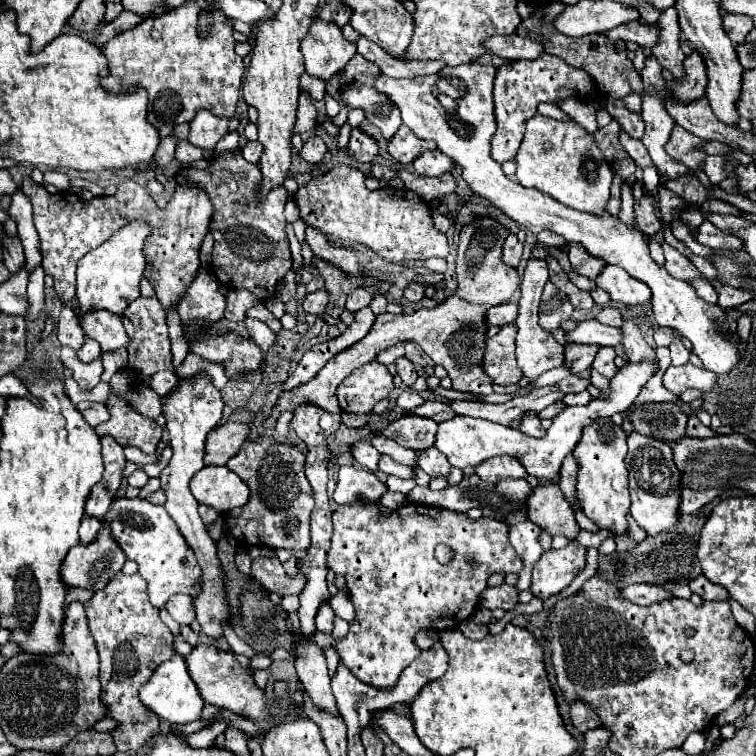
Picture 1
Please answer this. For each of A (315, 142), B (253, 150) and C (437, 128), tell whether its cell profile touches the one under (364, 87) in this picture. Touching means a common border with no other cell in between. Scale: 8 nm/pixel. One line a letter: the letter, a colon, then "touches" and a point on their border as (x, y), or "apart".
A: apart
B: apart
C: touches (389, 98)

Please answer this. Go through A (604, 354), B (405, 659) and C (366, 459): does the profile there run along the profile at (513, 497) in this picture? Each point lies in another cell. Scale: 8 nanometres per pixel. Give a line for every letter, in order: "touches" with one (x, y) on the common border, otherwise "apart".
A: apart
B: touches (436, 506)
C: apart

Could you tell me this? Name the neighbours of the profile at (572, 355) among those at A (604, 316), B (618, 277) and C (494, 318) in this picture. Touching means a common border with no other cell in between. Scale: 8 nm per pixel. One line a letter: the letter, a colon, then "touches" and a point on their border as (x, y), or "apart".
A: apart
B: apart
C: apart

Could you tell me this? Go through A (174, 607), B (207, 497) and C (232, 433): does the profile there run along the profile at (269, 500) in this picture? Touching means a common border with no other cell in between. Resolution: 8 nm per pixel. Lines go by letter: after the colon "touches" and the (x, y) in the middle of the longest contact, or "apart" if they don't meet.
A: apart
B: touches (245, 484)
C: touches (236, 452)

